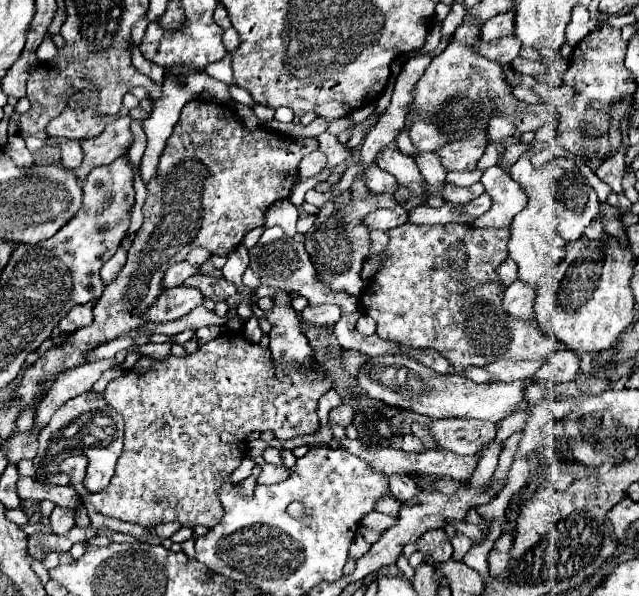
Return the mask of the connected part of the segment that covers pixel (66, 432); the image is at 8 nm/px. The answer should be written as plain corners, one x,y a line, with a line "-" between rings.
85,392
67,400
39,434
39,450
33,458
41,474
57,474
59,464
73,454
85,454
91,460
91,474
97,474
97,490
103,490
113,476
115,462
123,450
123,418
97,392

